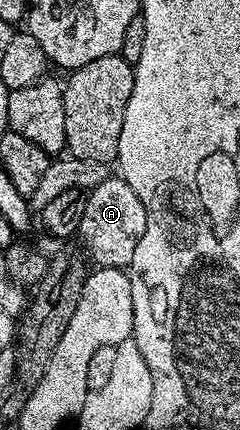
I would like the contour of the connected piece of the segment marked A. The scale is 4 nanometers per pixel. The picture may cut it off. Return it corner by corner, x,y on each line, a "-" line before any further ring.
104,179
86,194
83,221
79,225
77,235
94,268
128,268
131,257
135,257
135,245
139,245
139,237
143,237
146,229
147,209
143,209
143,201
139,201
135,189
131,189
125,179

